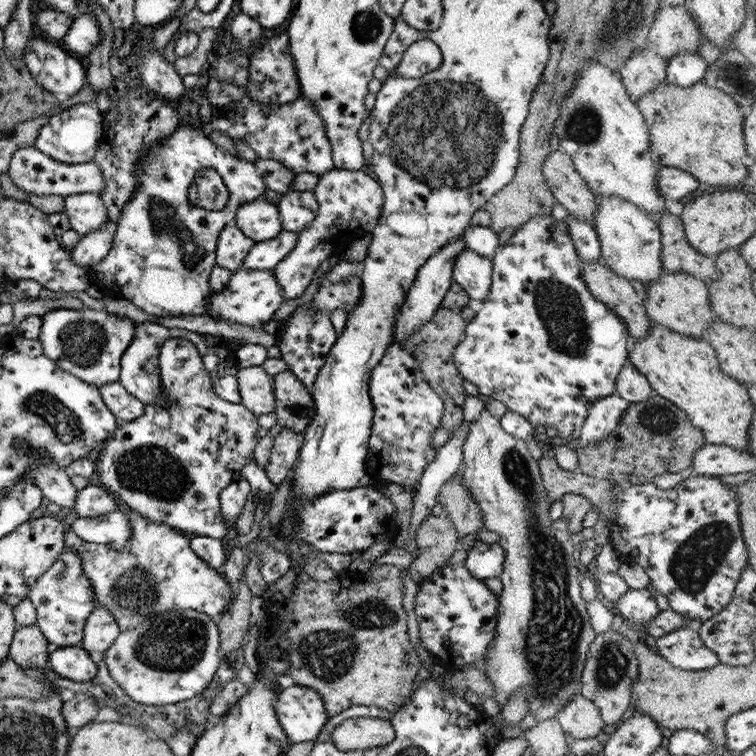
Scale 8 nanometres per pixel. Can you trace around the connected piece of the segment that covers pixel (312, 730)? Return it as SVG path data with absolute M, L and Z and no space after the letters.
M296 684L281 690L274 709L292 744L315 741L329 719L320 694Z

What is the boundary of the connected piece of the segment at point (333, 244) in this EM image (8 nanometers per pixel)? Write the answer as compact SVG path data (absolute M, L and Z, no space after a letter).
M334 168L322 173L313 193L318 203L315 219L298 233L294 250L272 269L284 293L284 300L301 296L324 260L336 260L343 256L355 239L371 233L384 206L384 191L367 169L360 171Z

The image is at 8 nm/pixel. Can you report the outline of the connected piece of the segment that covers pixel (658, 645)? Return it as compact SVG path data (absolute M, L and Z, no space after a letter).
M697 628L674 630L653 640L650 645L668 662L682 670L704 670L719 663L718 655L704 645Z

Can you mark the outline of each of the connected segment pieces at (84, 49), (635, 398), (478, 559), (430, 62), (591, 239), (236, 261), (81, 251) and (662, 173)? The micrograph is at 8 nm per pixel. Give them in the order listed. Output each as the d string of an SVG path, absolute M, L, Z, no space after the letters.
M82 15L80 18L75 18L68 34L58 42L77 56L88 55L104 40L100 26L95 16Z
M627 363L617 377L615 394L630 404L645 402L656 393L649 381L634 366Z
M477 541L462 563L468 572L480 580L499 578L504 570L506 553L500 544Z
M420 39L406 49L396 73L406 78L420 78L440 68L440 64L442 64L440 47L430 39Z
M569 215L567 216L566 223L568 223L570 237L574 241L576 252L579 254L581 260L583 262L602 261L600 241L598 240L594 226Z
M234 223L222 228L216 246L216 262L220 268L230 272L242 268L248 250L252 250L254 241L248 238Z
M108 220L106 225L102 225L100 229L90 234L82 235L81 239L70 251L70 256L74 259L74 263L80 265L84 270L88 270L96 263L100 263L110 252L116 234L117 223L112 223L112 221Z
M660 166L658 170L658 193L668 200L680 200L700 188L694 175L676 167Z

